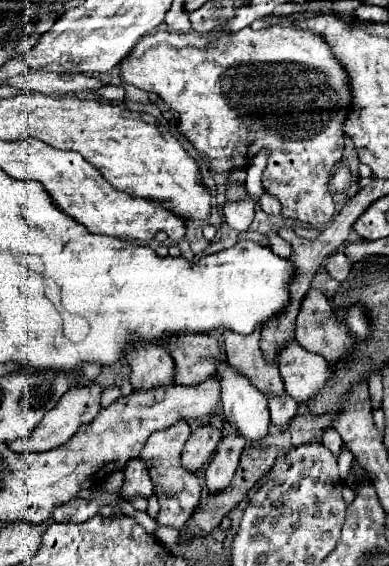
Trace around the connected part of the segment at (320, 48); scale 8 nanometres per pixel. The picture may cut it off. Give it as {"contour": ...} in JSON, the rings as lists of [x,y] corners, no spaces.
{"contour":[[[242,28],[238,32],[208,32],[208,34],[196,34],[196,32],[156,32],[156,34],[146,34],[134,50],[120,62],[120,78],[126,84],[132,84],[144,92],[156,92],[178,116],[178,130],[190,140],[190,144],[204,154],[214,170],[230,170],[230,168],[242,168],[248,166],[250,158],[258,154],[260,148],[270,148],[270,160],[268,166],[262,174],[262,184],[264,190],[272,196],[278,198],[282,206],[282,216],[310,222],[310,224],[326,224],[334,216],[334,202],[328,192],[328,180],[330,180],[330,168],[342,158],[344,150],[344,132],[342,132],[342,120],[346,116],[346,72],[342,72],[342,66],[334,56],[330,56],[330,48],[326,48],[326,42],[314,34],[314,32],[302,32],[296,28],[274,28],[274,32],[266,30],[252,30],[252,28]]]}

